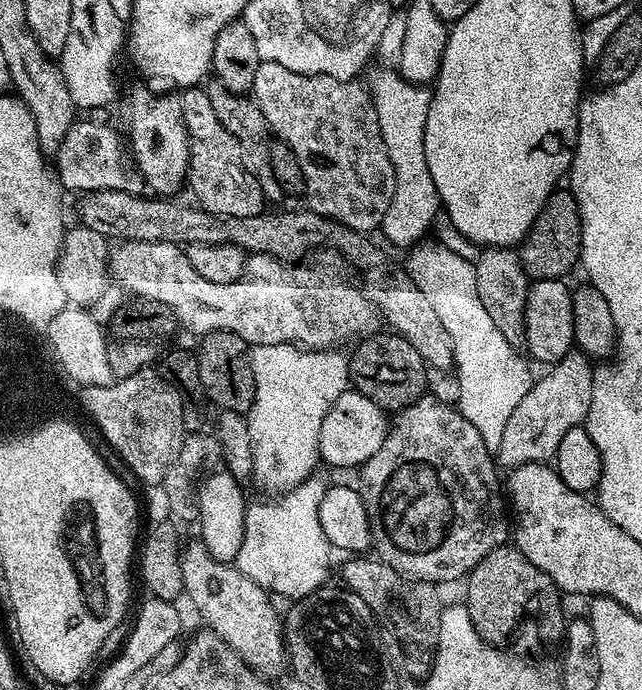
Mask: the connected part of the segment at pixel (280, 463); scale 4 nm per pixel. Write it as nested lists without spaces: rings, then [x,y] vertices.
[[[294,344],[255,345],[251,349],[253,368],[253,402],[246,413],[250,451],[253,455],[251,479],[264,494],[283,494],[294,490],[313,475],[315,464],[321,463],[318,434],[322,434],[322,418],[344,392],[349,391],[349,357],[340,350],[309,350]]]

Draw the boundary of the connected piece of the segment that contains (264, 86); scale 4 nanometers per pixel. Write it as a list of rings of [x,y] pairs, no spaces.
[[[263,61],[254,74],[251,95],[254,97],[254,103],[260,107],[262,114],[266,118],[271,135],[279,143],[290,146],[298,158],[298,166],[302,166],[304,175],[304,196],[308,200],[307,207],[311,211],[317,212],[318,215],[326,220],[333,220],[337,226],[348,228],[351,232],[361,234],[372,234],[372,231],[379,229],[386,218],[386,210],[390,210],[390,202],[394,198],[394,166],[390,166],[390,154],[386,154],[386,142],[382,142],[382,130],[378,126],[378,114],[372,104],[372,97],[369,89],[360,85],[360,82],[350,80],[339,80],[329,76],[303,76],[294,70],[286,70],[286,66],[278,66],[278,62]]]

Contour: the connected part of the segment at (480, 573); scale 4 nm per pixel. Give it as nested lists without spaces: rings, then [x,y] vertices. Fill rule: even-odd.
[[[503,546],[490,551],[466,577],[468,600],[466,607],[480,637],[489,644],[507,645],[507,640],[516,632],[516,627],[528,615],[528,620],[536,624],[536,632],[544,640],[559,641],[564,635],[566,615],[562,593],[550,574],[542,574],[530,558],[526,558],[515,546]]]

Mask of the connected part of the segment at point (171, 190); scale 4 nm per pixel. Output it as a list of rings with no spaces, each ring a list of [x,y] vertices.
[[[148,88],[133,90],[130,156],[149,193],[160,198],[172,198],[180,187],[185,187],[190,166],[190,142],[179,95],[155,96]]]

